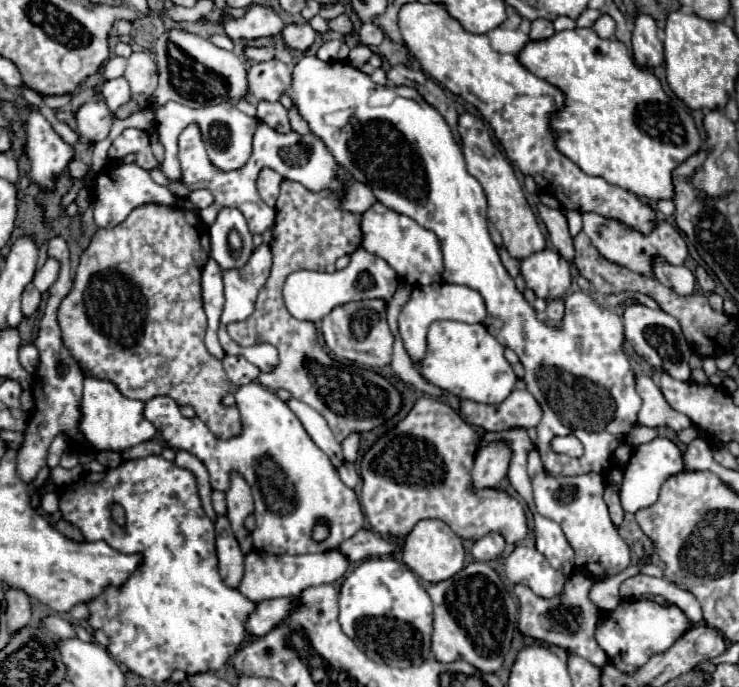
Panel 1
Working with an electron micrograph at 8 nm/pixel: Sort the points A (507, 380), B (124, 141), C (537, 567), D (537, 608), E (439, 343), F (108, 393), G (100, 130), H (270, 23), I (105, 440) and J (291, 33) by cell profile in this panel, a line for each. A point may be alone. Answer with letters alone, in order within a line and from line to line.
A E
B
C
D
F I
G
H
J

